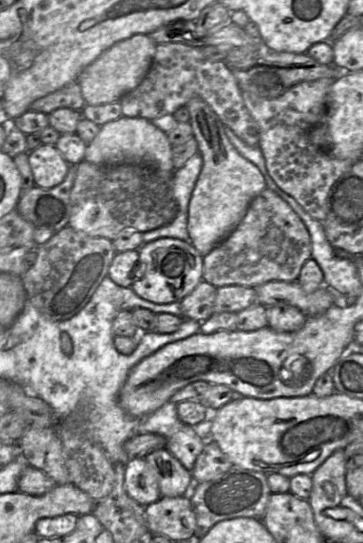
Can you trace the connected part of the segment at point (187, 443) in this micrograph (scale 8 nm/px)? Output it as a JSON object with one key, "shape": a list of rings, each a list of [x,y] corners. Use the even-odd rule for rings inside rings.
{"shape":[[[167,402],[147,415],[138,426],[139,434],[158,434],[166,439],[166,447],[189,472],[205,447],[203,428],[198,429],[183,423],[177,414],[177,404]]]}

